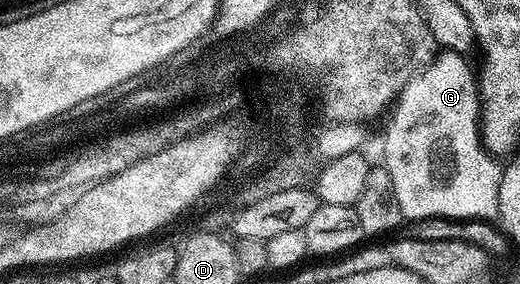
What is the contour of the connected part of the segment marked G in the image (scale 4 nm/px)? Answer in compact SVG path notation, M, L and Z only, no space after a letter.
M454 51L439 52L425 70L409 79L391 110L392 117L382 145L382 163L392 177L396 199L405 220L446 217L492 221L498 216L499 189L504 167L482 144L480 87L468 62L465 56Z

